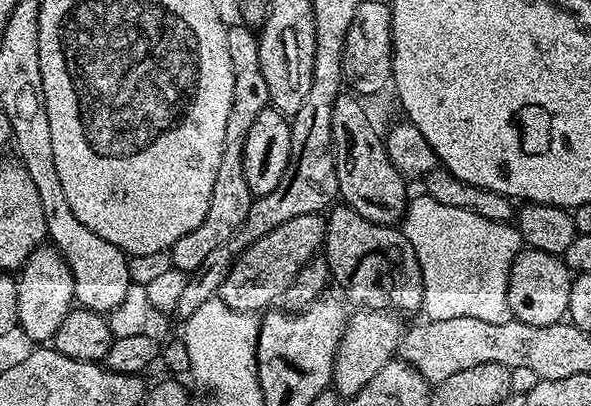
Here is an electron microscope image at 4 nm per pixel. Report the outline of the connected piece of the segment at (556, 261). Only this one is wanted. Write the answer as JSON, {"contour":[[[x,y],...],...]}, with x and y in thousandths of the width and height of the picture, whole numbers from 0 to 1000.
{"contour":[[[888,611],[876,626],[861,672],[858,749],[873,791],[900,803],[931,803],[961,776],[959,729],[968,697],[966,667],[944,628]]]}

